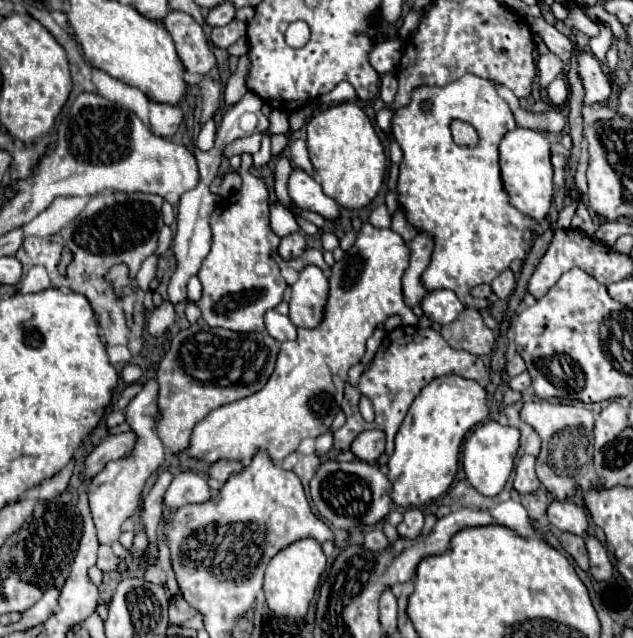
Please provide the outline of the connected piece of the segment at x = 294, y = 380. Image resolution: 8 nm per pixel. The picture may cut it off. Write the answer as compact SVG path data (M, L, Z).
M363 224L361 230L357 232L353 246L345 252L343 260L331 266L329 298L325 304L321 324L315 328L298 328L297 340L281 344L275 370L269 376L269 382L263 386L263 390L255 392L249 398L215 408L207 418L203 418L193 430L187 454L193 458L201 458L205 462L215 462L219 458L247 462L255 452L265 448L273 458L273 462L281 462L287 454L297 450L303 438L321 436L337 416L343 402L343 388L349 380L347 372L353 364L361 362L365 354L365 342L375 332L375 328L393 314L401 314L404 326L417 326L419 319L411 308L405 306L401 292L401 276L407 266L409 266L409 248L397 232L389 228L375 228L371 224Z

